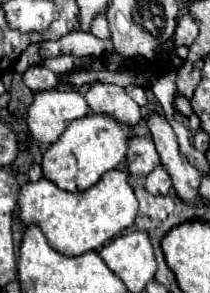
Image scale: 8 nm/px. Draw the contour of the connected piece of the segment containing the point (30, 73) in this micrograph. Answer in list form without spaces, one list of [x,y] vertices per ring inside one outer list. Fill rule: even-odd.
[[[30,66],[26,72],[24,72],[24,84],[32,90],[32,92],[42,92],[42,90],[50,90],[50,88],[56,88],[58,84],[58,76],[44,68],[44,66]]]

